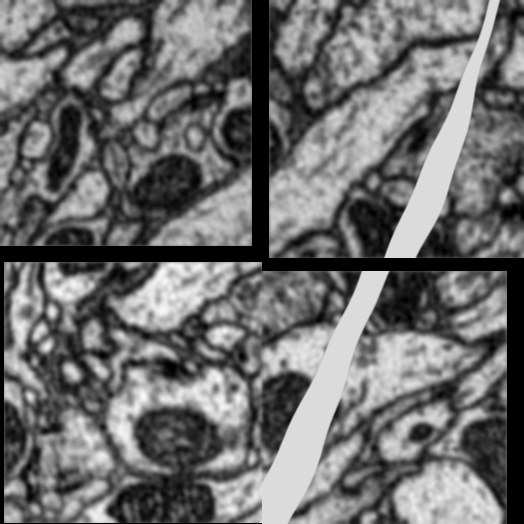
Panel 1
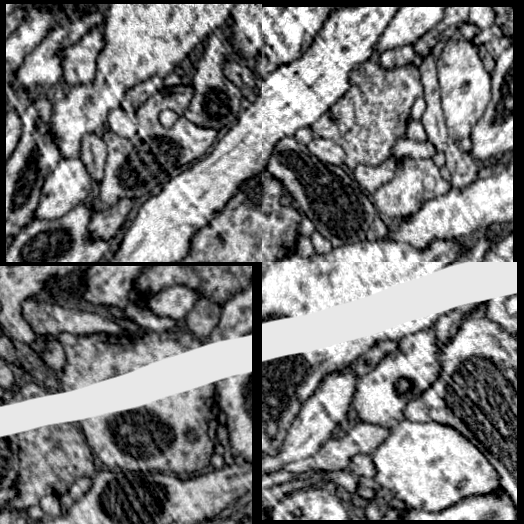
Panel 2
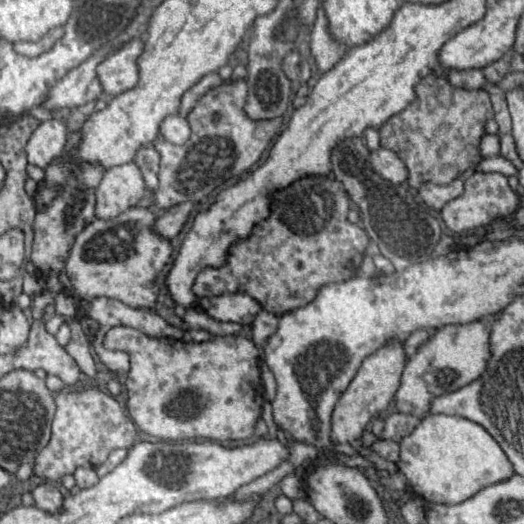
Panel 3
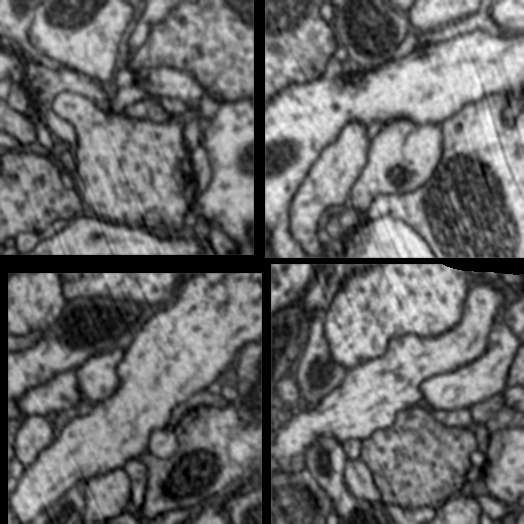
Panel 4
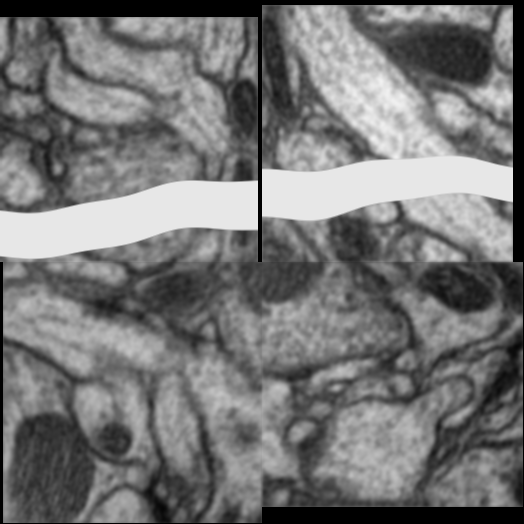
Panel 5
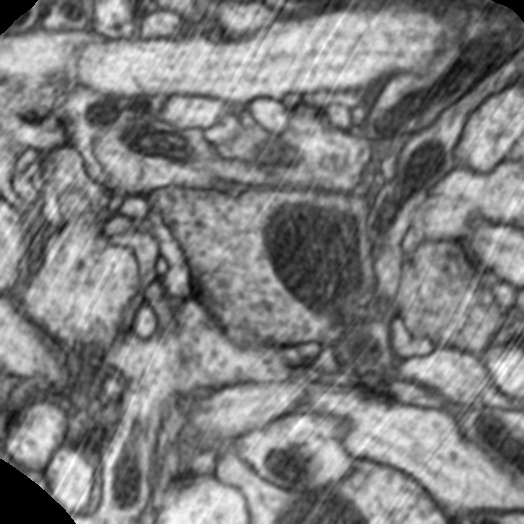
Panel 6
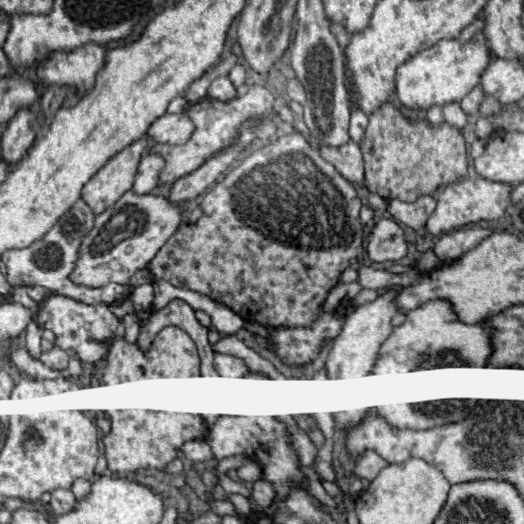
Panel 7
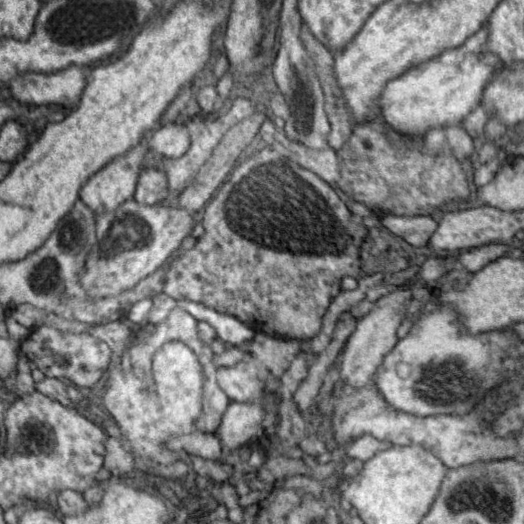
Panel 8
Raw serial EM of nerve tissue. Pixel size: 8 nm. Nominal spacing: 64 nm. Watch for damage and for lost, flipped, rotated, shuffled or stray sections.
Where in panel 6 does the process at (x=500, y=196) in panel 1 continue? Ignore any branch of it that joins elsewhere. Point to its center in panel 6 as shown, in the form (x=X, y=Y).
(x=491, y=397)

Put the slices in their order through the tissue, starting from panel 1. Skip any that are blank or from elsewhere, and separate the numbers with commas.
1, 2, 3, 4, 5, 6, 7, 8

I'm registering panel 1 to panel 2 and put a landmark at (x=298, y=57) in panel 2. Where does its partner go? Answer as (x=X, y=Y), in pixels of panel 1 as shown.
(x=372, y=77)

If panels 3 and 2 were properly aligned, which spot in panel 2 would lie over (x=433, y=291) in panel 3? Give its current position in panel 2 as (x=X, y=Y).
(x=373, y=262)

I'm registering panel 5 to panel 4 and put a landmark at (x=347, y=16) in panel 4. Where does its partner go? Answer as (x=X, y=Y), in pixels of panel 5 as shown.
(x=207, y=278)

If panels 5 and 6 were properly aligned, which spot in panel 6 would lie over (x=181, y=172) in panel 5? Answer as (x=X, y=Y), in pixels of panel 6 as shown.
(x=428, y=271)

